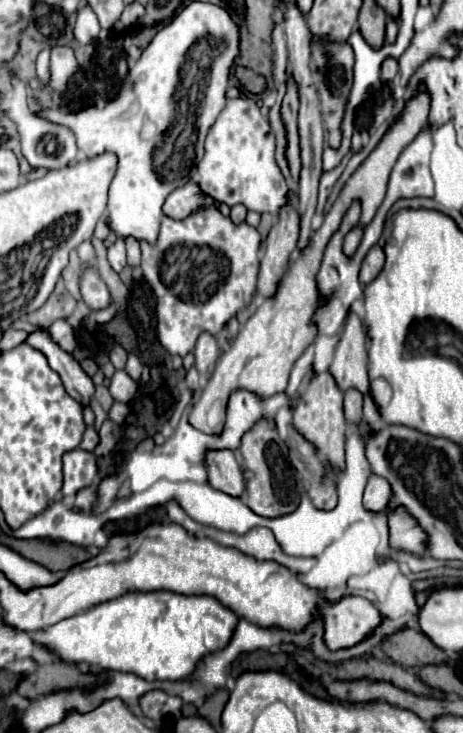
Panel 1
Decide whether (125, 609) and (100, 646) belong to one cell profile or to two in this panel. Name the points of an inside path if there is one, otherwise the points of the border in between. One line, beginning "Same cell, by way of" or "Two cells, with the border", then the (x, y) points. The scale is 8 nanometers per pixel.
Same cell, by way of (104, 622)

